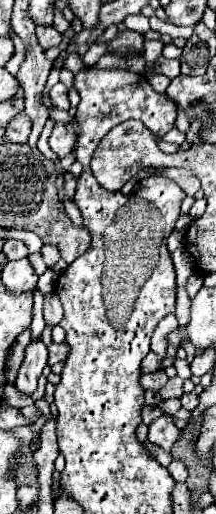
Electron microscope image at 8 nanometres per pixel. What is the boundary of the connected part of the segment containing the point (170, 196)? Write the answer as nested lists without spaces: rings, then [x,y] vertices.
[[[161,175],[143,179],[137,197],[145,197],[145,201],[153,201],[153,205],[161,209],[161,217],[165,217],[165,233],[171,233],[175,229],[175,223],[181,215],[181,201],[185,199],[183,189],[175,181]]]

